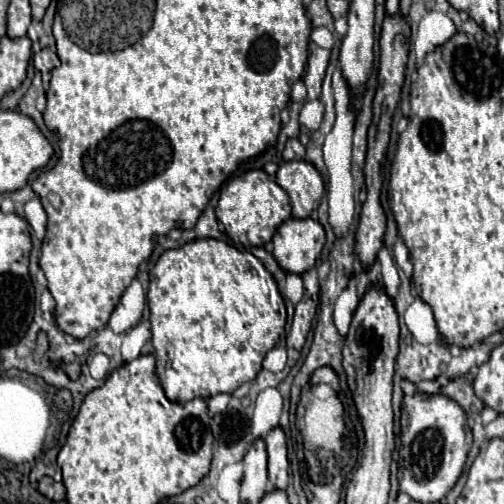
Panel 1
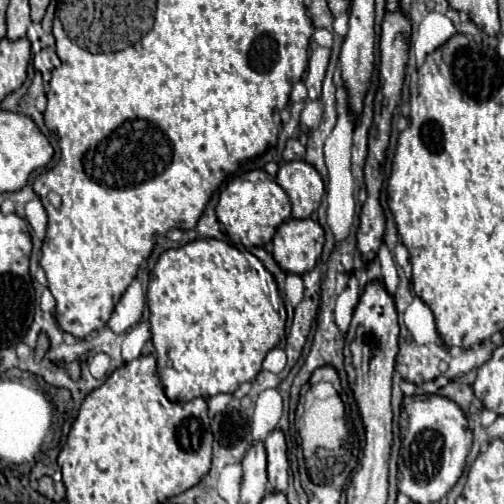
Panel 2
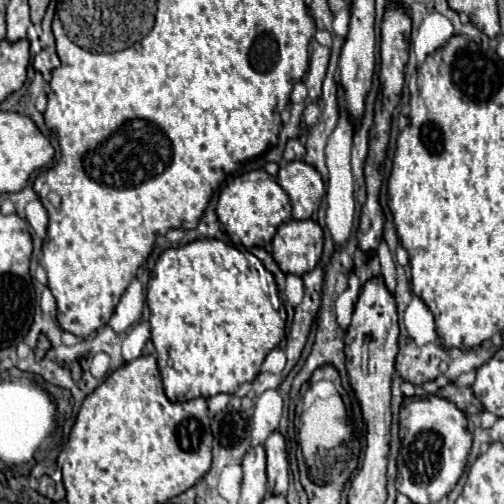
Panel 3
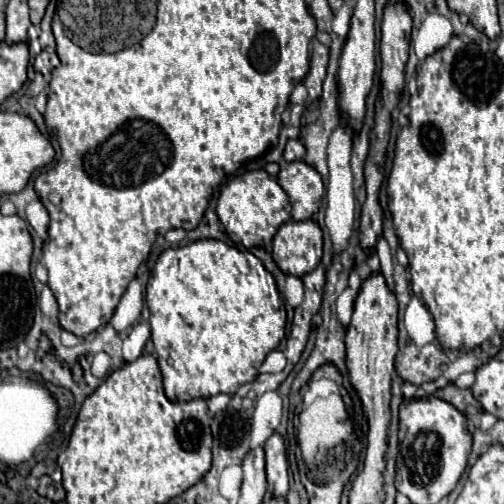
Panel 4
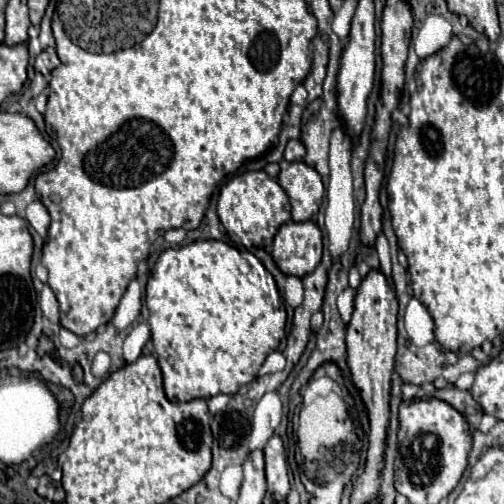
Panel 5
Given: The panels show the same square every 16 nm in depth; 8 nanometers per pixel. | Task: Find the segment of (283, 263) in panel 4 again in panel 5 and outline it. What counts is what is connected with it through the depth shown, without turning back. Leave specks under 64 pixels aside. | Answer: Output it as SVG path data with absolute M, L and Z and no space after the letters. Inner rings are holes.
M286 222L274 238L272 258L286 276L314 272L322 256L322 232L314 222Z

